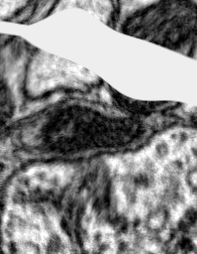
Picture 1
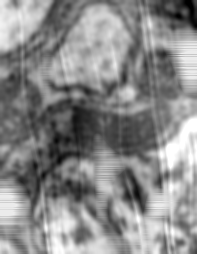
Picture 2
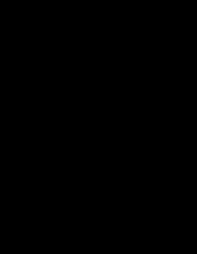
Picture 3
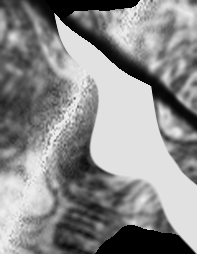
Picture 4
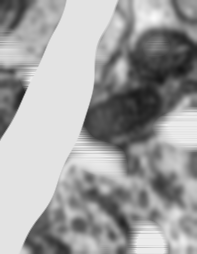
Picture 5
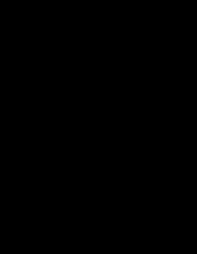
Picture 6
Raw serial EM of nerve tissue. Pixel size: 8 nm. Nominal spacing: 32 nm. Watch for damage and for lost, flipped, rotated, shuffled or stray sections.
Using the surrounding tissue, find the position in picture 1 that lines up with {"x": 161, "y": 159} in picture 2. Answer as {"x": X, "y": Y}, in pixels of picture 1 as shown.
{"x": 134, "y": 162}

